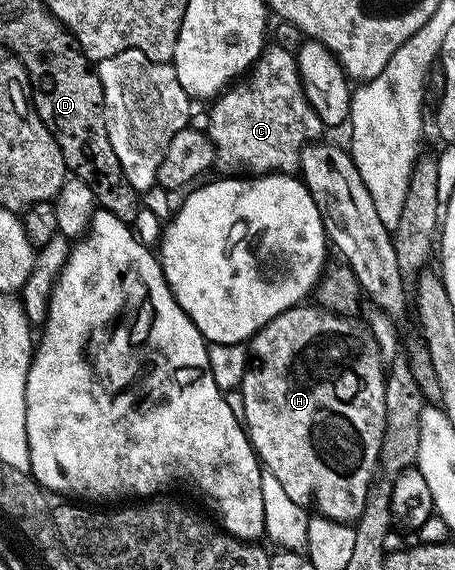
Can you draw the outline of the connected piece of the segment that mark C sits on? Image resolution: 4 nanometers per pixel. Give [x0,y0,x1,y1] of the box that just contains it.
[207,43,323,178]

